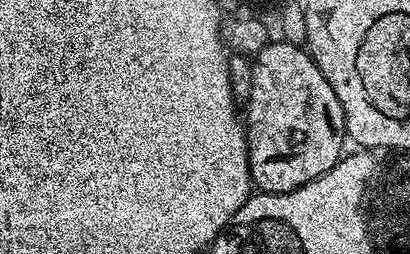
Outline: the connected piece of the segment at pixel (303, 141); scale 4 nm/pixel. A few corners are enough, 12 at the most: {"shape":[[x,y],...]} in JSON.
{"shape":[[304,46],[254,55],[253,187],[330,172],[344,113]]}

